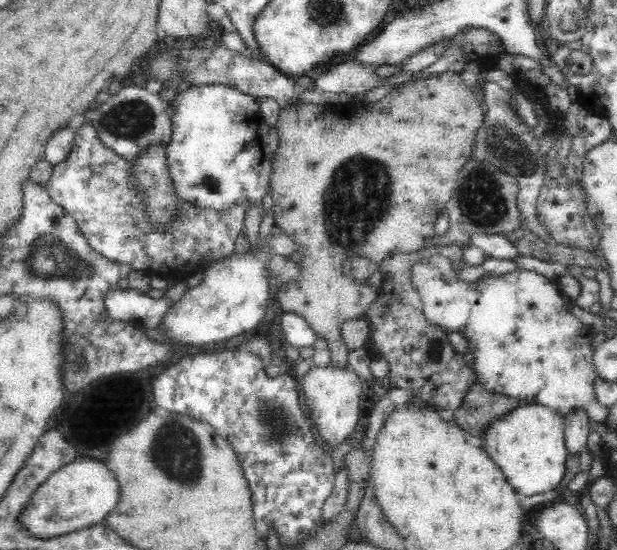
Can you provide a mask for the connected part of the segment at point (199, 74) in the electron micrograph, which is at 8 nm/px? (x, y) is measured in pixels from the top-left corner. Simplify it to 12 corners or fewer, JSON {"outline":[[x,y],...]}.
{"outline":[[182,46],[156,58],[147,78],[220,84],[298,103],[295,81],[266,59],[228,47]]}

